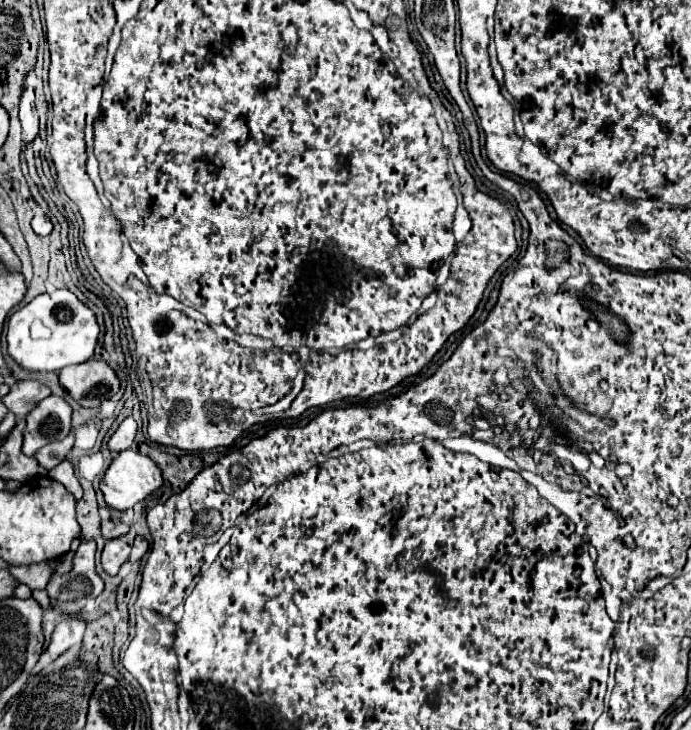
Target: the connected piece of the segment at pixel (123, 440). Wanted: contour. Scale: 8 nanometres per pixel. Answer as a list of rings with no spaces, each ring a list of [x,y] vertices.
[[[129,415],[121,425],[119,429],[113,433],[113,437],[109,439],[109,451],[113,455],[125,451],[125,449],[131,449],[133,445],[133,439],[135,439],[135,431],[137,431],[137,423],[135,419]]]

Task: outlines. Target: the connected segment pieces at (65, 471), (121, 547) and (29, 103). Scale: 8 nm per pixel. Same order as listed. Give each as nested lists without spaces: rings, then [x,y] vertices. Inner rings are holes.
[[[65,459],[65,461],[59,463],[57,467],[53,467],[53,469],[49,471],[49,477],[55,479],[55,481],[59,481],[59,483],[63,483],[63,485],[67,487],[67,491],[71,491],[71,493],[75,495],[75,499],[79,499],[79,497],[83,495],[83,489],[81,489],[81,485],[79,485],[77,477],[75,477],[75,471],[73,471],[71,461]]]
[[[111,539],[105,543],[105,549],[101,553],[101,565],[107,575],[117,575],[119,567],[129,559],[131,545],[125,539]]]
[[[31,85],[23,87],[23,95],[19,103],[19,119],[23,125],[23,143],[27,145],[29,141],[35,139],[37,129],[39,129],[39,117],[35,109],[35,89]]]

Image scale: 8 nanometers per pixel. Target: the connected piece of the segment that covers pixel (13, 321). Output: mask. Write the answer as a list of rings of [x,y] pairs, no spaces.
[[[57,289],[53,293],[41,293],[21,307],[9,319],[7,351],[19,367],[27,371],[61,371],[67,365],[77,365],[93,355],[97,345],[99,325],[95,313],[77,299],[69,289]]]

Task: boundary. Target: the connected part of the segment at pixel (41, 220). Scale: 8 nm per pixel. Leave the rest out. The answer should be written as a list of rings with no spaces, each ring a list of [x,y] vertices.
[[[37,215],[37,217],[33,217],[31,227],[33,227],[33,231],[35,231],[41,239],[47,239],[47,237],[51,235],[51,229],[53,229],[51,221],[49,221],[45,215]]]

